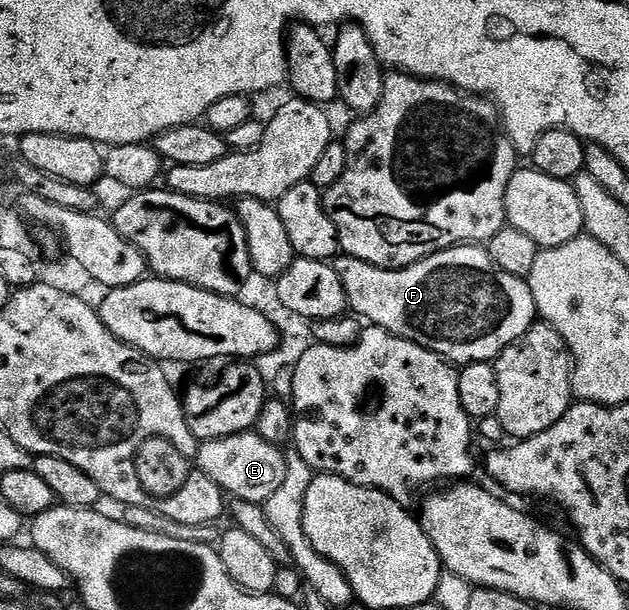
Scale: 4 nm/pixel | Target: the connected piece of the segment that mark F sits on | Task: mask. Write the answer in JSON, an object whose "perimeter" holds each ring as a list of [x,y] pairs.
{"perimeter":[[[461,244],[449,250],[439,250],[437,254],[426,256],[401,270],[383,270],[347,256],[337,257],[334,265],[342,280],[351,313],[394,336],[422,344],[422,348],[460,368],[469,366],[471,362],[492,362],[499,358],[504,349],[526,336],[528,329],[538,321],[534,296],[527,281],[510,276],[510,272],[502,272],[480,244]]]}

